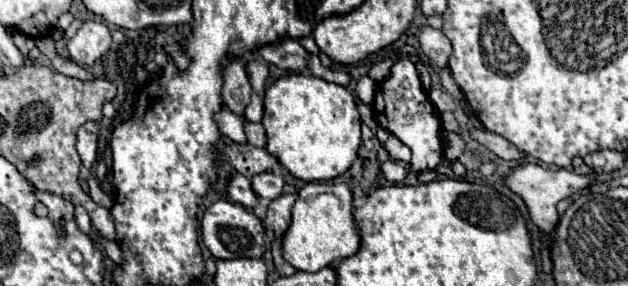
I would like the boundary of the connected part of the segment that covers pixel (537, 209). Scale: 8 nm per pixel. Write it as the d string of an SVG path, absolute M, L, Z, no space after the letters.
M526 163L518 169L512 169L512 173L506 177L506 185L510 187L510 191L514 191L516 195L520 195L524 199L530 221L536 227L540 227L544 233L550 233L556 227L556 203L562 199L568 199L570 193L580 191L592 183L596 183L594 175L578 175L568 169L550 171L550 169L542 169L540 165L534 165L534 163Z

